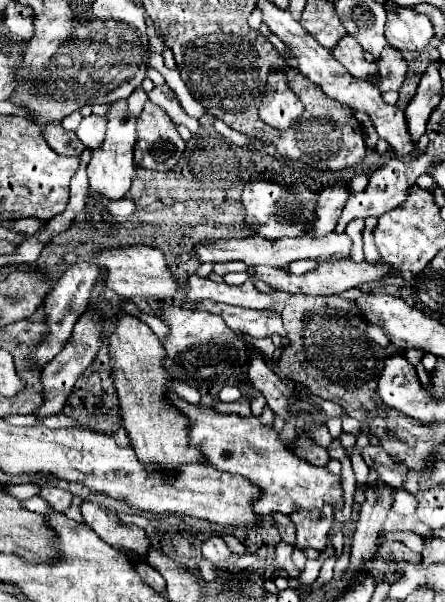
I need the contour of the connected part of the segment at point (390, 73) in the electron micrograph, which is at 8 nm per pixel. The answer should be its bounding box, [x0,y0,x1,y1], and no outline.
[377,45,407,91]

